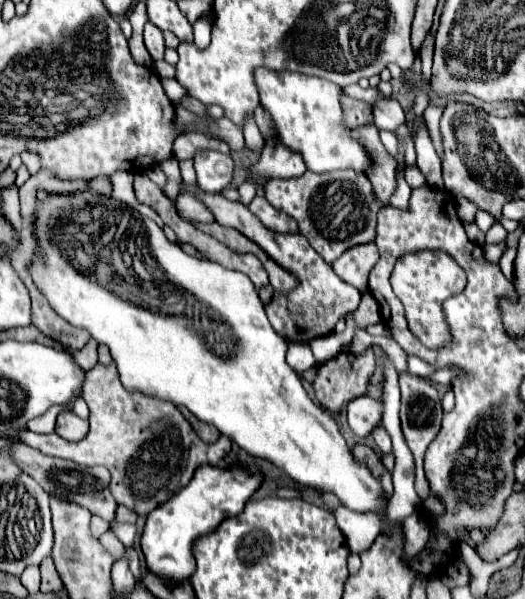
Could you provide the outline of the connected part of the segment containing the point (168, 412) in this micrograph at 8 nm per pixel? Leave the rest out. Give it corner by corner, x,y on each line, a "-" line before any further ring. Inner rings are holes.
97,363
91,371
87,371
87,381
83,385
83,399
87,401
89,411
91,411
91,417
89,417
91,427
89,427
87,437
77,443
71,443
71,441
61,439
57,433
39,435
39,433
25,429
19,433
19,441
41,451
43,455
71,459
75,463
89,465
89,467
95,467
95,465
107,467
111,473
109,491
111,491
113,499
117,501
117,505
123,505
123,507
135,511
137,515
145,517
155,507
159,507
161,503
171,499
181,487
185,487
199,465
219,465
221,459
231,451
229,437
221,435
215,443
205,443
197,437
197,433
193,431
189,421
183,417
183,413
173,403
165,403
165,407
161,409
159,399
155,399
155,403
153,403
153,399
145,399
145,397
149,397
149,395
141,395
139,391
127,391
121,385
115,363
111,363
111,365
-
129,397
143,397
143,399
141,399
141,403
139,403
139,399
137,399
137,403
133,403
133,401
129,401

